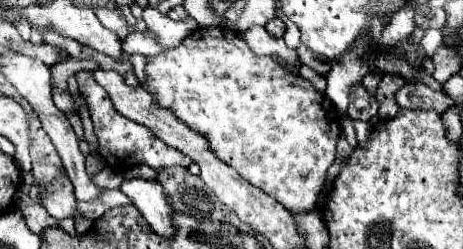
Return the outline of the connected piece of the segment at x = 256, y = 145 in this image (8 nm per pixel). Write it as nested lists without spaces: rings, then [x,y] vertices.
[[[227,27],[193,31],[181,47],[147,59],[145,75],[147,81],[143,87],[155,95],[157,103],[173,111],[187,127],[207,137],[209,149],[245,181],[263,189],[291,215],[307,215],[313,211],[325,185],[327,169],[337,155],[335,147],[341,133],[341,117],[333,103],[307,79],[287,71],[283,65],[271,61],[271,57],[255,57],[239,33]]]

